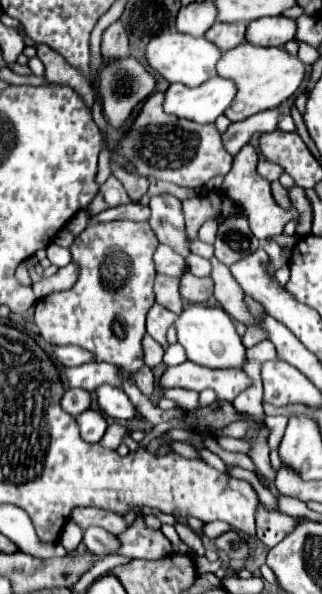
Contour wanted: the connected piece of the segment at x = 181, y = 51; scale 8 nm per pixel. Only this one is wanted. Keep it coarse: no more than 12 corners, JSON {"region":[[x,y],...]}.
{"region":[[206,36],[150,40],[148,66],[168,82],[200,86],[222,50]]}

